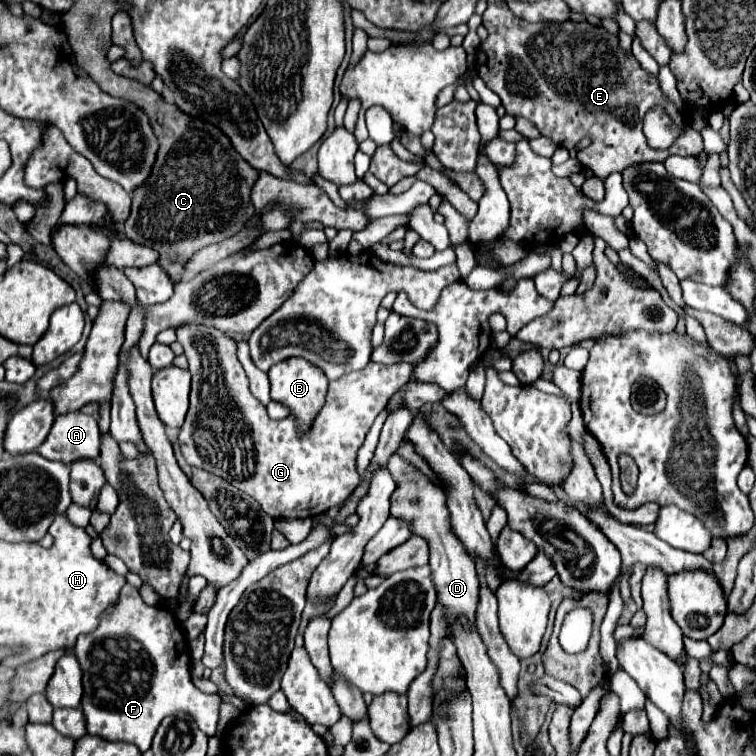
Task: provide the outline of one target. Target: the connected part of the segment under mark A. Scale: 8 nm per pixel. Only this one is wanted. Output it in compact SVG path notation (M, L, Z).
M71 411L55 417L51 433L41 443L39 453L51 461L61 461L67 465L83 457L97 459L99 439L97 421L81 411Z

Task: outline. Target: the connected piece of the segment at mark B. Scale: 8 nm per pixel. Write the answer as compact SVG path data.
M293 357L293 361L283 361L281 365L273 365L273 369L269 369L267 375L271 381L271 399L289 409L289 415L295 419L299 433L307 433L317 413L321 411L327 395L329 381L325 381L325 377L321 375L321 369L313 369L309 361L301 361Z

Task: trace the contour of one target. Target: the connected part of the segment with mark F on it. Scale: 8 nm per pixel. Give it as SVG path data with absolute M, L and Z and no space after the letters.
M129 583L121 589L117 609L113 609L113 613L105 613L105 617L101 617L101 625L93 633L77 639L75 657L83 671L85 695L81 699L81 709L87 719L89 735L97 735L107 741L133 743L139 747L141 753L145 753L151 747L151 739L157 731L157 725L165 717L173 717L177 713L191 715L205 735L217 735L221 697L207 695L193 685L189 675L189 649L181 627L175 623L173 615L167 609L163 611L161 607L151 607L143 603L139 591Z

